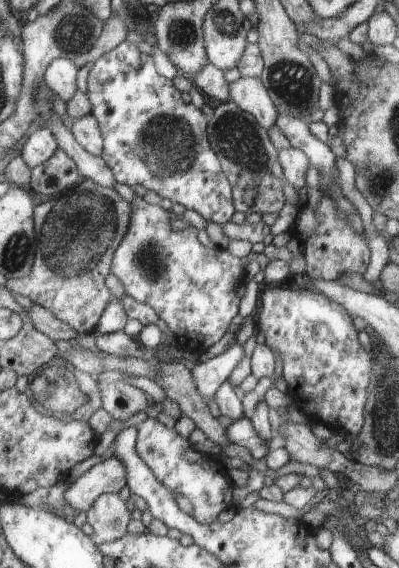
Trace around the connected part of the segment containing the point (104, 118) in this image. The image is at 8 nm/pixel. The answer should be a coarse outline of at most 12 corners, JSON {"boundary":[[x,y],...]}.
{"boundary":[[124,41],[88,73],[102,160],[222,226],[206,117]]}

